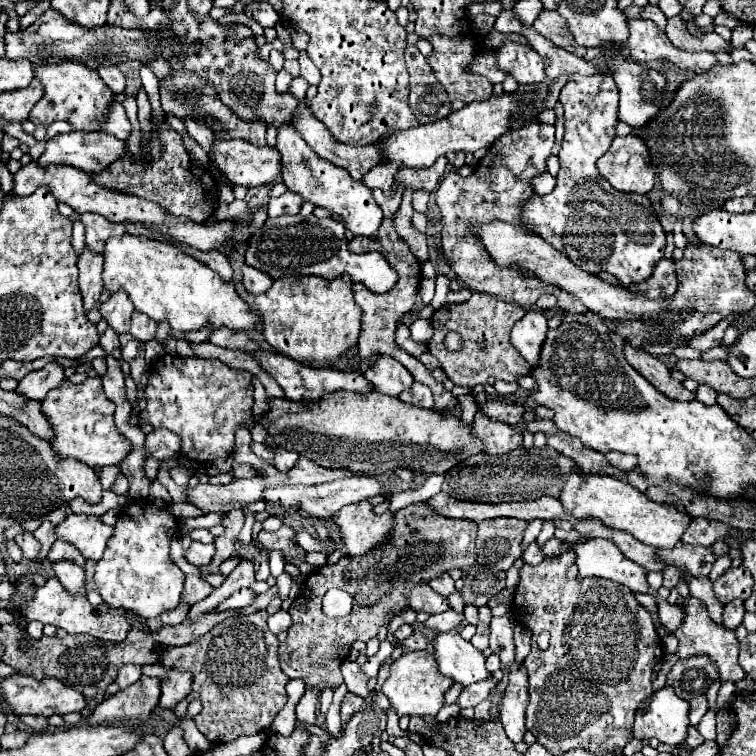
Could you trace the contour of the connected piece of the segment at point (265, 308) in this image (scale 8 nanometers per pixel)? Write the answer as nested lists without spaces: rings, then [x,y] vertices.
[[[316,275],[278,279],[266,293],[258,295],[254,303],[258,317],[262,317],[266,343],[300,363],[332,367],[358,341],[360,309],[354,303],[352,279],[348,275],[332,281]]]

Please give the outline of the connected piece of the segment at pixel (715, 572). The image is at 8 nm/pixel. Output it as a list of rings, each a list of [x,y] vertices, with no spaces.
[[[728,556],[719,557],[713,564],[712,571],[708,576],[710,581],[712,581],[712,583],[716,581],[716,579],[730,567],[731,559]]]

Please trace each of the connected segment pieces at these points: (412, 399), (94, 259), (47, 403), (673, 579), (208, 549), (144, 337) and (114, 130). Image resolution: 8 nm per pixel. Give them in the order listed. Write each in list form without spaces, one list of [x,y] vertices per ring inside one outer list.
[[[414,383],[408,391],[404,391],[402,395],[398,395],[400,401],[416,405],[416,407],[424,407],[424,409],[432,409],[434,407],[434,397],[430,393],[430,389],[422,383]]]
[[[84,249],[82,255],[78,257],[78,285],[84,297],[84,311],[88,313],[94,305],[100,303],[100,295],[104,291],[102,283],[100,283],[100,275],[102,275],[102,259],[100,253],[96,251],[88,251]]]
[[[88,377],[80,385],[64,379],[62,385],[52,389],[42,401],[42,413],[52,425],[54,439],[50,445],[56,451],[58,459],[76,459],[90,467],[106,467],[120,463],[132,451],[128,439],[124,439],[124,435],[120,435],[114,425],[114,403],[104,395],[100,377]]]
[[[668,565],[662,571],[662,575],[664,575],[664,587],[668,587],[668,589],[672,589],[678,583],[678,579],[680,579],[680,571],[676,567],[672,567],[672,565]]]
[[[194,541],[194,543],[186,549],[186,559],[188,559],[192,565],[196,565],[196,567],[202,567],[204,563],[210,563],[212,555],[214,555],[214,545],[212,545],[212,543],[210,543],[210,545],[204,545],[204,543],[200,543],[200,541]]]
[[[134,311],[130,333],[132,333],[132,337],[136,337],[138,341],[150,341],[150,339],[154,339],[156,325],[154,325],[154,321],[148,319],[144,313]]]
[[[118,101],[110,103],[110,107],[106,111],[106,121],[100,127],[102,127],[102,131],[106,131],[106,133],[110,133],[110,135],[114,135],[114,137],[118,137],[122,141],[126,141],[130,131],[132,131],[130,121],[126,117],[126,111]]]

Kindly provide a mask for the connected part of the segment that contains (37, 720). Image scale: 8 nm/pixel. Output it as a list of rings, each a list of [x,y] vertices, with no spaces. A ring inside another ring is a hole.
[[[26,715],[26,717],[20,717],[20,721],[22,723],[26,723],[32,731],[36,731],[36,733],[44,733],[44,731],[48,731],[48,719],[46,717],[32,717],[32,715]]]

